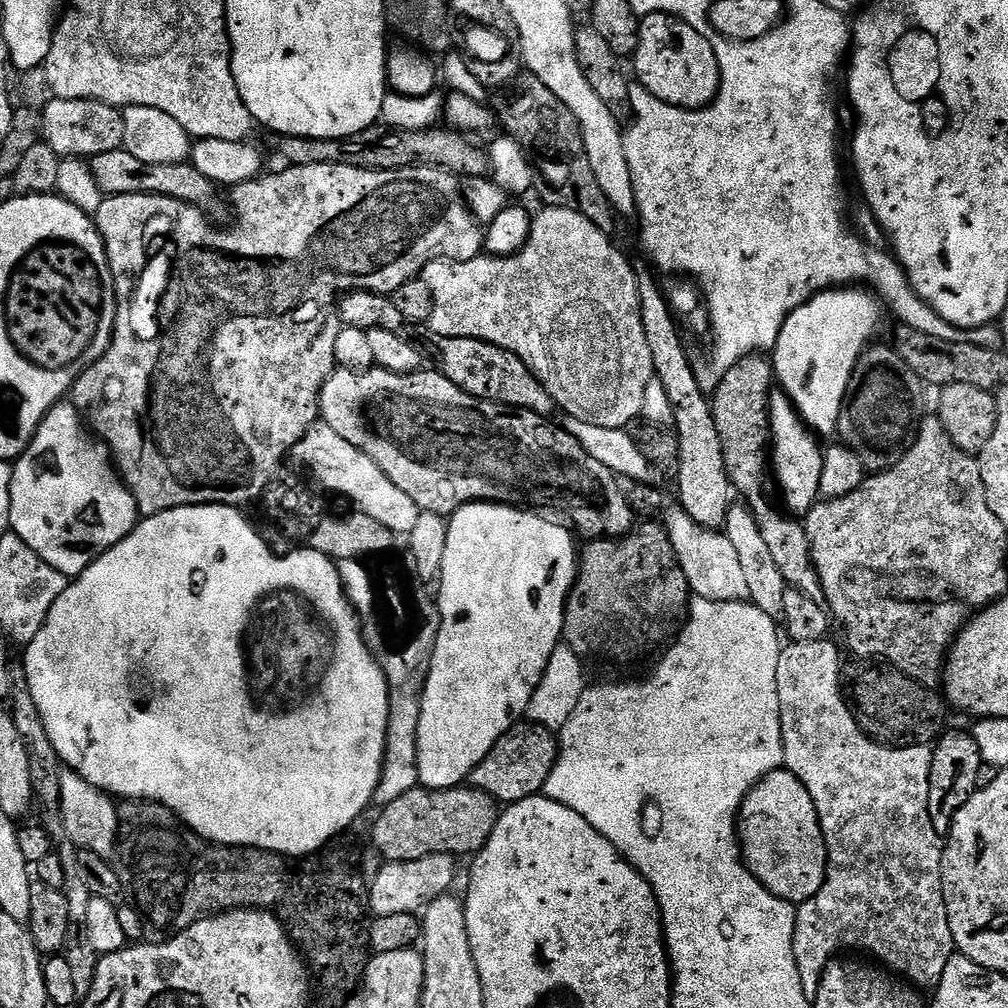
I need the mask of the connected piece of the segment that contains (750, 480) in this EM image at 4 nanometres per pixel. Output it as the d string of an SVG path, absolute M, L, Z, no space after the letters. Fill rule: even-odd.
M764 354L742 358L725 374L711 397L714 426L718 426L718 438L722 438L722 458L733 489L748 499L744 499L746 507L757 520L762 539L766 542L787 587L797 590L806 598L820 602L824 600L824 591L812 561L810 542L803 523L785 514L779 507L776 509L771 498L764 493L768 480L770 484L770 401L773 391L774 373L771 359Z

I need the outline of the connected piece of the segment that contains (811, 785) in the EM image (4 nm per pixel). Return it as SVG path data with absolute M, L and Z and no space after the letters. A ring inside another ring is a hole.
M831 639L812 642L789 643L781 647L778 658L778 702L780 703L780 721L782 722L782 742L784 743L783 767L793 772L810 790L810 798L814 798L814 810L818 810L818 822L822 826L822 834L828 851L828 865L826 876L822 882L822 890L814 894L805 904L796 908L796 925L794 926L794 962L798 966L798 974L802 978L804 992L809 998L818 994L818 986L826 966L833 958L839 957L843 948L865 948L868 952L880 956L879 963L887 966L893 973L899 974L905 981L911 982L917 989L935 989L942 974L946 970L946 962L954 955L954 945L950 934L948 911L944 901L944 887L942 886L942 858L944 857L944 844L942 837L936 833L930 822L928 799L930 798L930 762L932 761L932 748L885 748L876 743L871 736L867 736L858 726L852 716L852 709L842 687L842 664L840 668L840 652L831 644Z

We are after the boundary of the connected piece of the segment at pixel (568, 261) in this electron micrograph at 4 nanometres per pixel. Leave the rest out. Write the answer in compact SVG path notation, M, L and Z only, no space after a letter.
M551 206L543 209L545 212L535 213L532 222L532 233L529 234L527 242L520 251L514 253L513 256L494 256L491 254L481 254L475 256L473 260L466 262L458 262L457 260L432 260L424 267L422 279L426 282L426 286L432 295L432 313L427 320L427 327L434 334L439 336L449 336L450 338L470 338L473 336L476 340L485 340L491 344L497 344L500 348L510 350L518 358L522 358L522 362L526 362L526 366L538 378L538 382L542 382L542 386L550 394L552 401L556 403L557 409L562 413L565 412L565 417L577 420L578 422L590 422L590 426L606 426L607 428L622 428L627 429L633 422L639 421L642 416L643 404L646 402L647 387L654 383L654 362L650 354L650 345L646 342L646 330L642 330L642 310L640 309L640 295L638 294L638 282L636 281L636 268L631 264L618 249L612 245L613 237L609 233L598 230L598 226L594 226L594 222L590 222L590 218L582 218L582 214L578 214L574 210L566 210L565 208L553 208Z

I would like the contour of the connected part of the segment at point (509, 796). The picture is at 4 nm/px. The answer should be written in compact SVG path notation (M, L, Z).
M531 722L517 723L505 736L498 738L498 742L492 747L490 754L486 754L486 758L482 758L482 762L478 762L478 766L470 777L471 787L478 789L479 792L485 792L504 806L517 804L519 800L525 800L531 796L539 796L544 791L546 778L550 778L550 770L554 770L557 751L557 737L549 729L537 728Z

